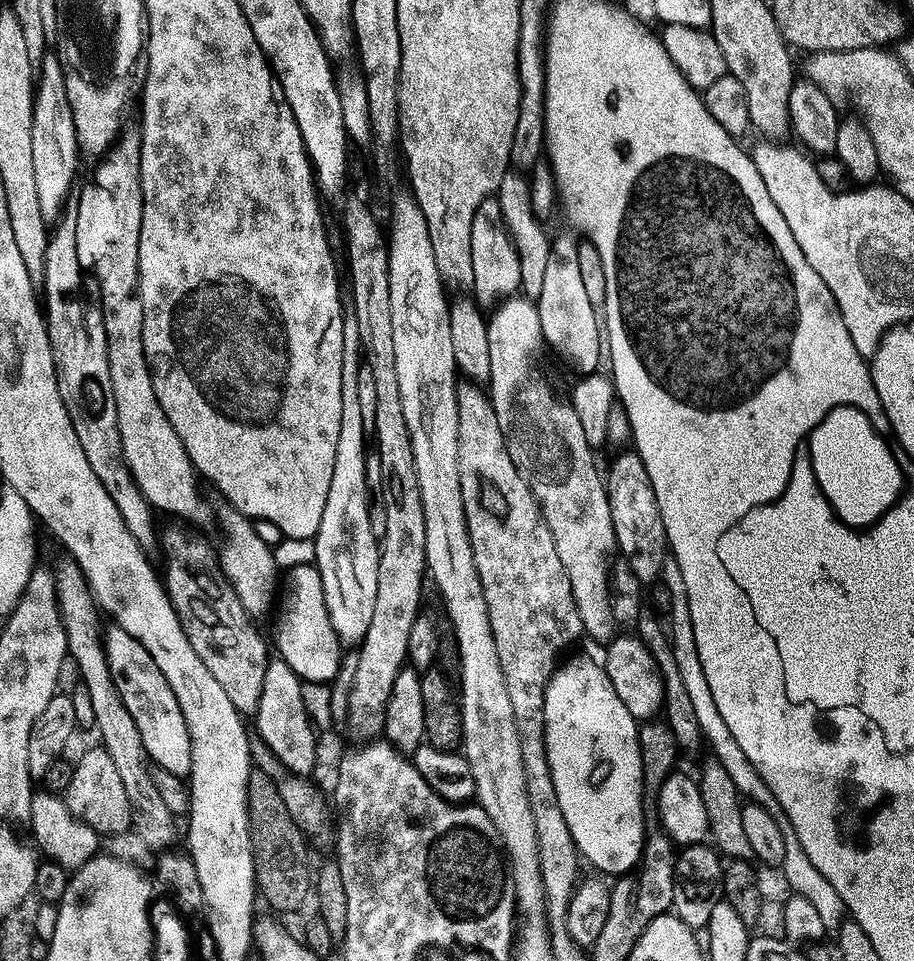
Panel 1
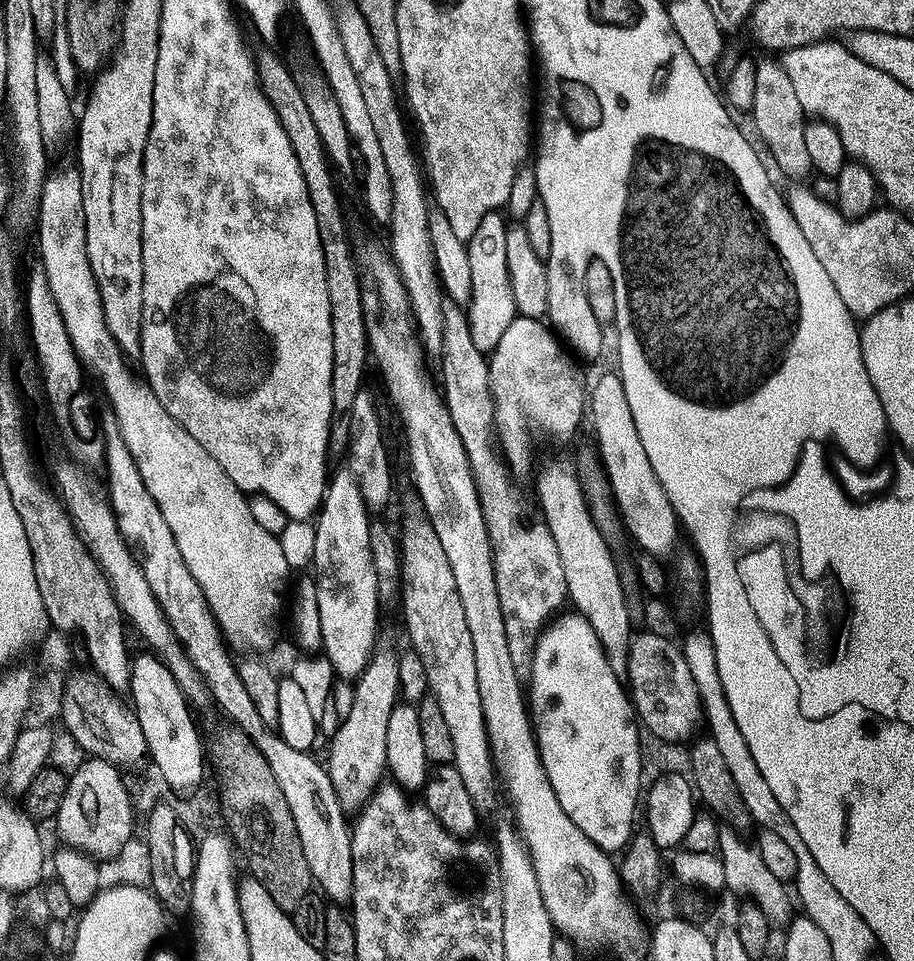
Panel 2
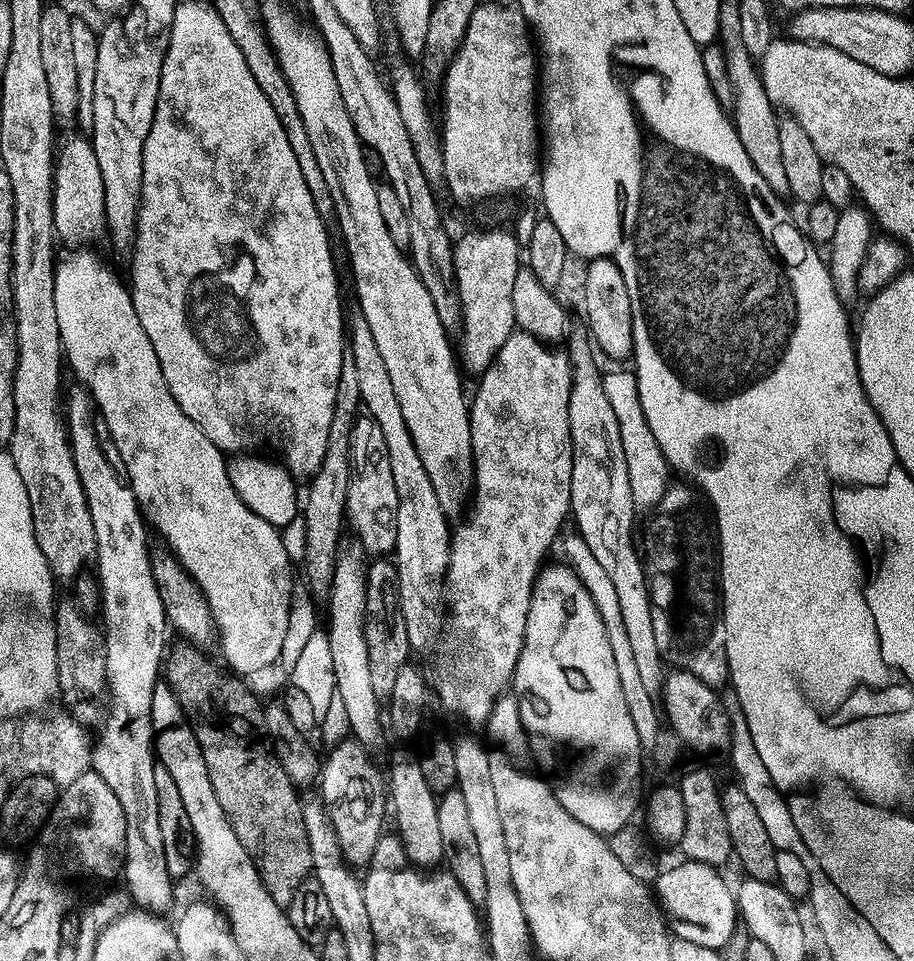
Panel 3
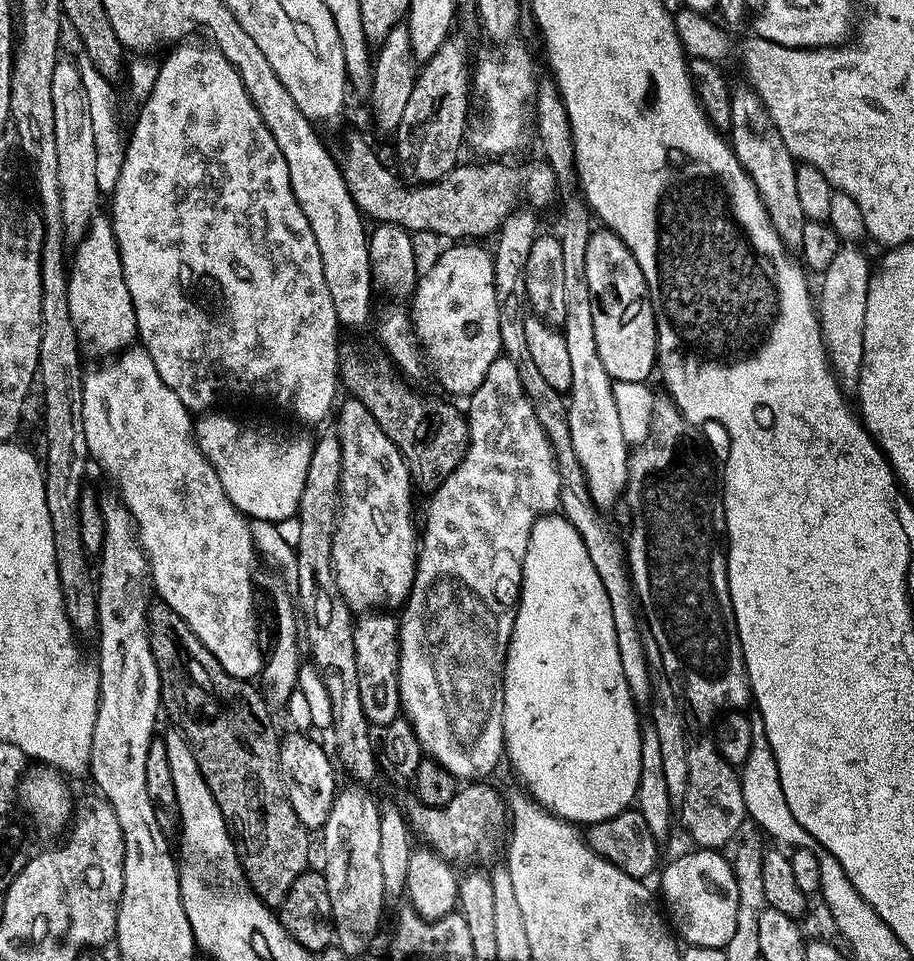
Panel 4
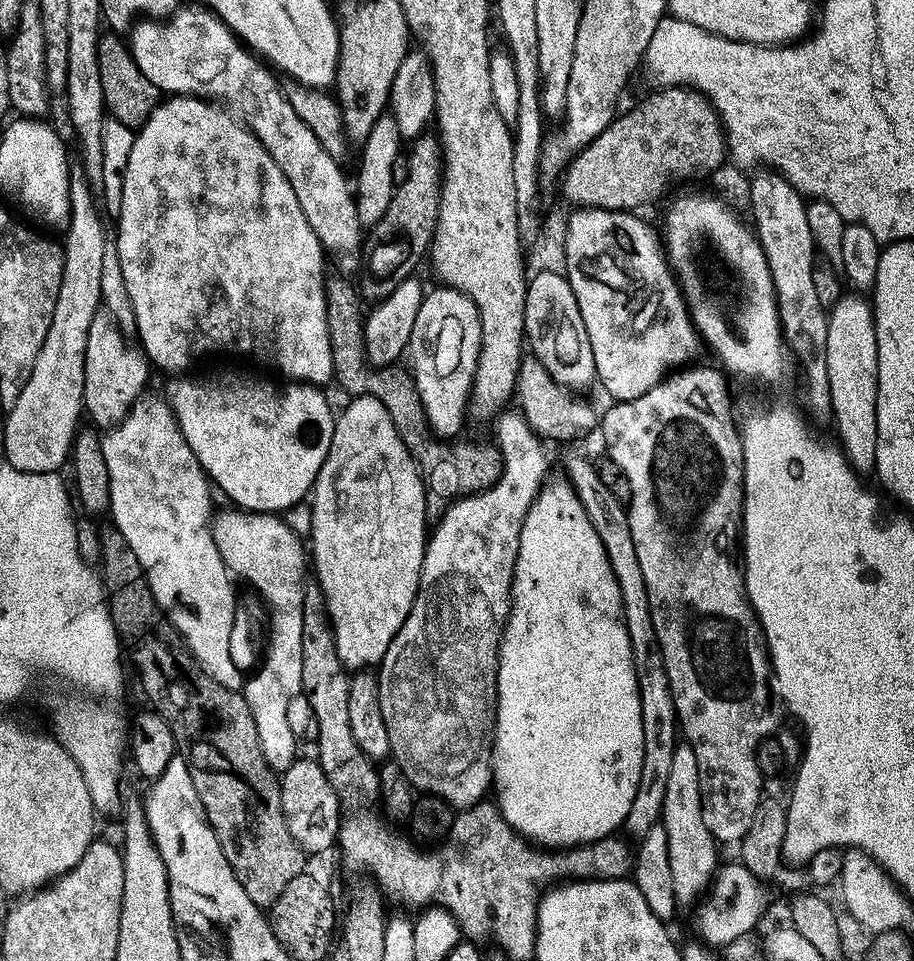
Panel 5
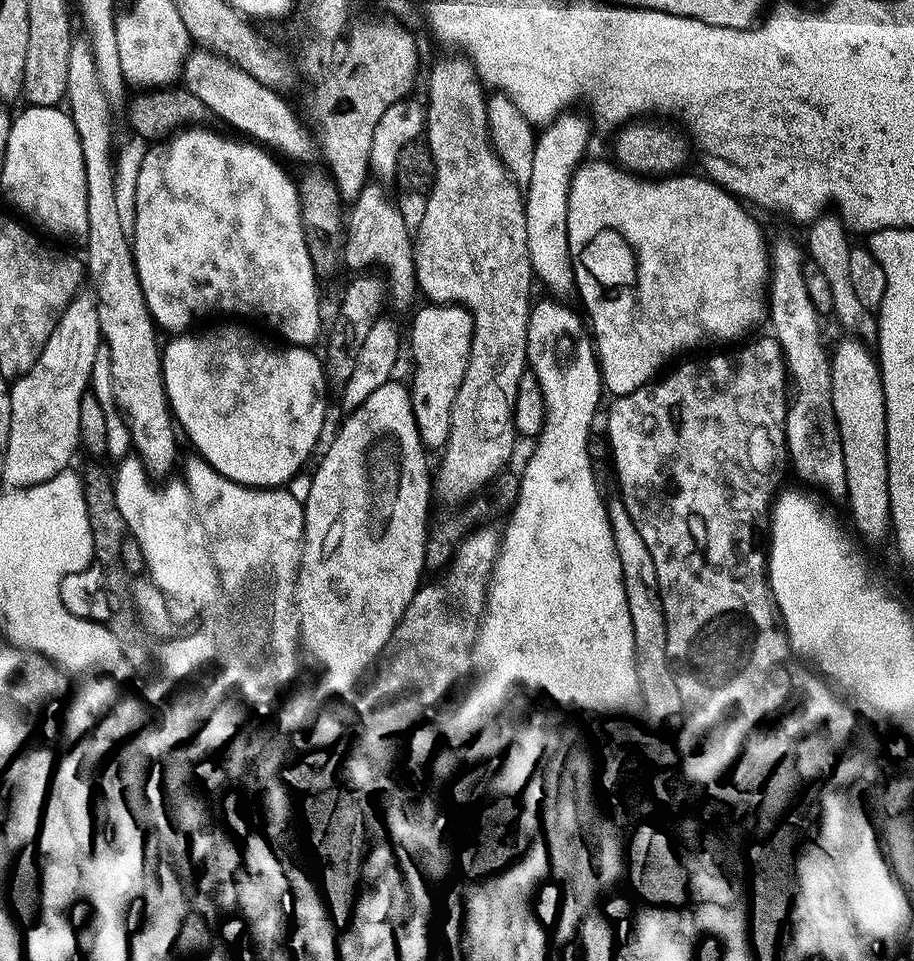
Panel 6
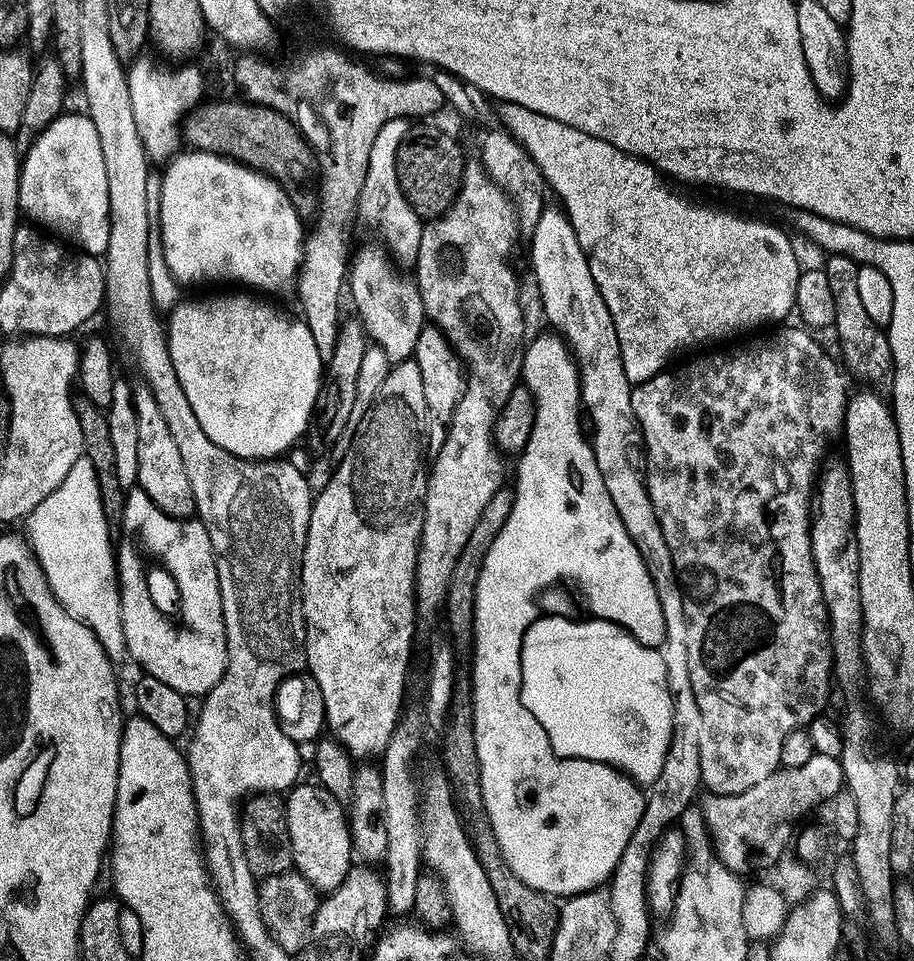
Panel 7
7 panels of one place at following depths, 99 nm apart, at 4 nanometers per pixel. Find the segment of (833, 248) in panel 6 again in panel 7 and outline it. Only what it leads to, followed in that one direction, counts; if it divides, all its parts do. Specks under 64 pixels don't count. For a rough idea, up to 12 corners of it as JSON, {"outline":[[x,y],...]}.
{"outline":[[829,255],[834,333],[861,385],[892,374],[887,331],[866,314],[859,264]]}

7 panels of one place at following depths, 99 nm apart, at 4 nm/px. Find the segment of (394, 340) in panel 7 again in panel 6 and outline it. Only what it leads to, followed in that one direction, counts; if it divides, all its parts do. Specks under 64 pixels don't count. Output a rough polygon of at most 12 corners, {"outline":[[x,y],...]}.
{"outline":[[383,183],[346,216],[344,262],[381,264],[391,303],[418,296],[414,240]]}

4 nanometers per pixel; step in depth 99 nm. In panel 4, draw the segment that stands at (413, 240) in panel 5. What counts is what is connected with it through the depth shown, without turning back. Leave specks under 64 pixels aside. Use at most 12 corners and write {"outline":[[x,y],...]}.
{"outline":[[457,34],[419,69],[394,133],[417,185],[454,171],[470,60]]}

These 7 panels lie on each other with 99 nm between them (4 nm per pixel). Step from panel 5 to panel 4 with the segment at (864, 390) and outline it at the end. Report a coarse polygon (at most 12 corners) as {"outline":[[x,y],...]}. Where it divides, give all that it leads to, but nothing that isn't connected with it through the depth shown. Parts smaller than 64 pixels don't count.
{"outline":[[841,246],[822,273],[820,332],[833,372],[864,366],[870,264]]}

